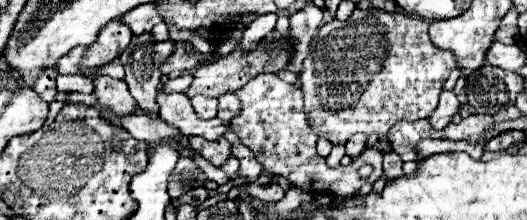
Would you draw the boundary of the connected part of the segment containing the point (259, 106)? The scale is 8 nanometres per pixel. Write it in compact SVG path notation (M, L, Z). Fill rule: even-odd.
M261 74L249 80L241 90L235 92L241 100L241 112L233 116L231 130L239 136L239 140L253 150L255 158L263 164L263 168L271 174L287 178L295 188L319 194L329 192L337 198L351 198L359 194L359 188L369 182L377 182L383 174L381 168L381 152L377 148L365 148L349 166L327 166L325 158L317 154L317 134L309 128L303 114L303 94L301 88L283 82L277 74ZM369 162L375 170L363 180L357 176L357 168Z

